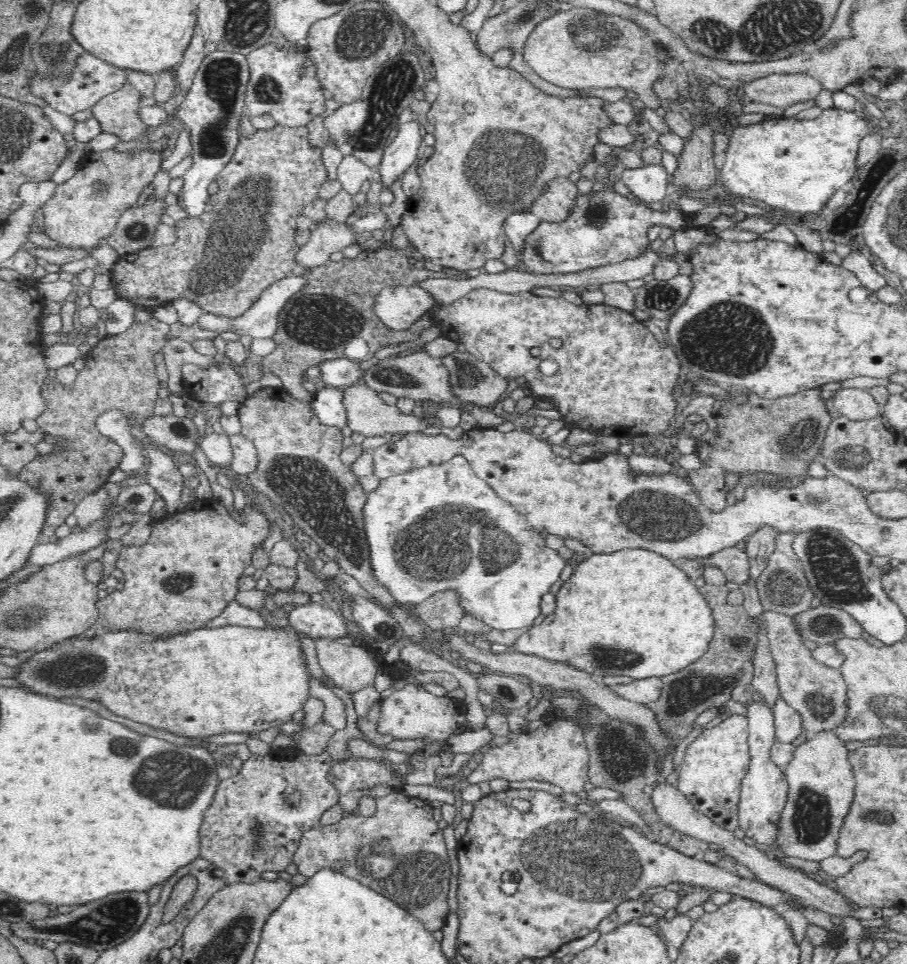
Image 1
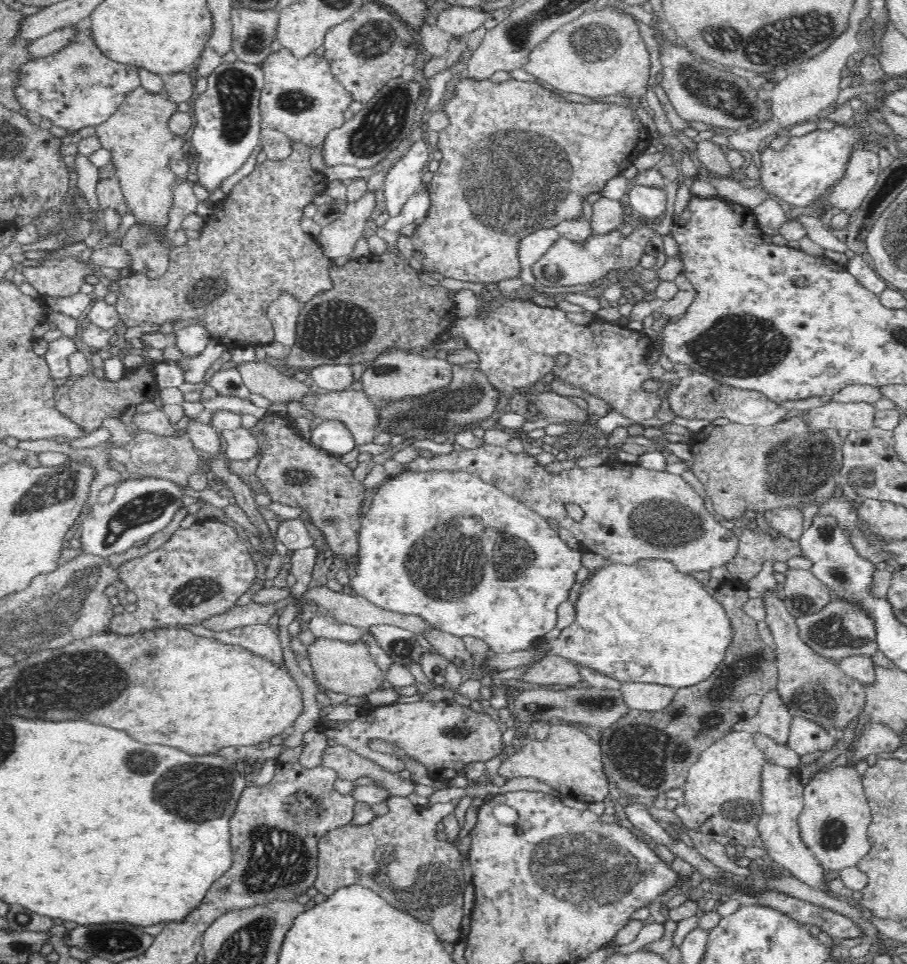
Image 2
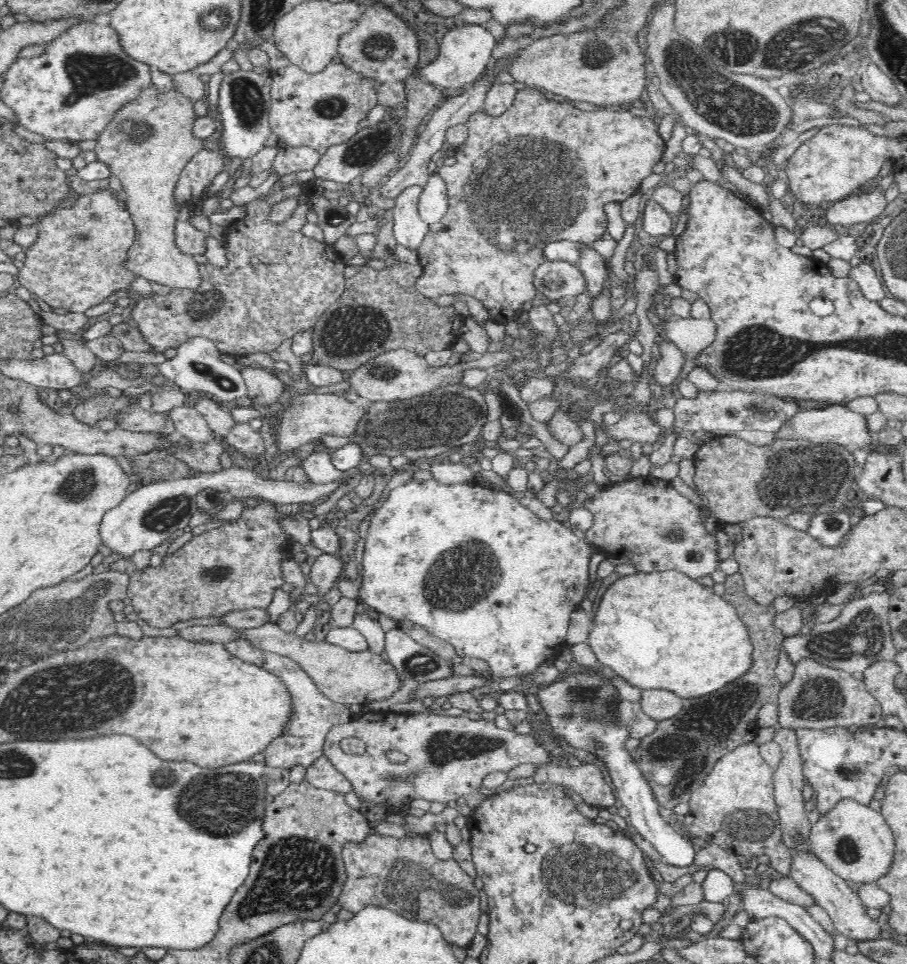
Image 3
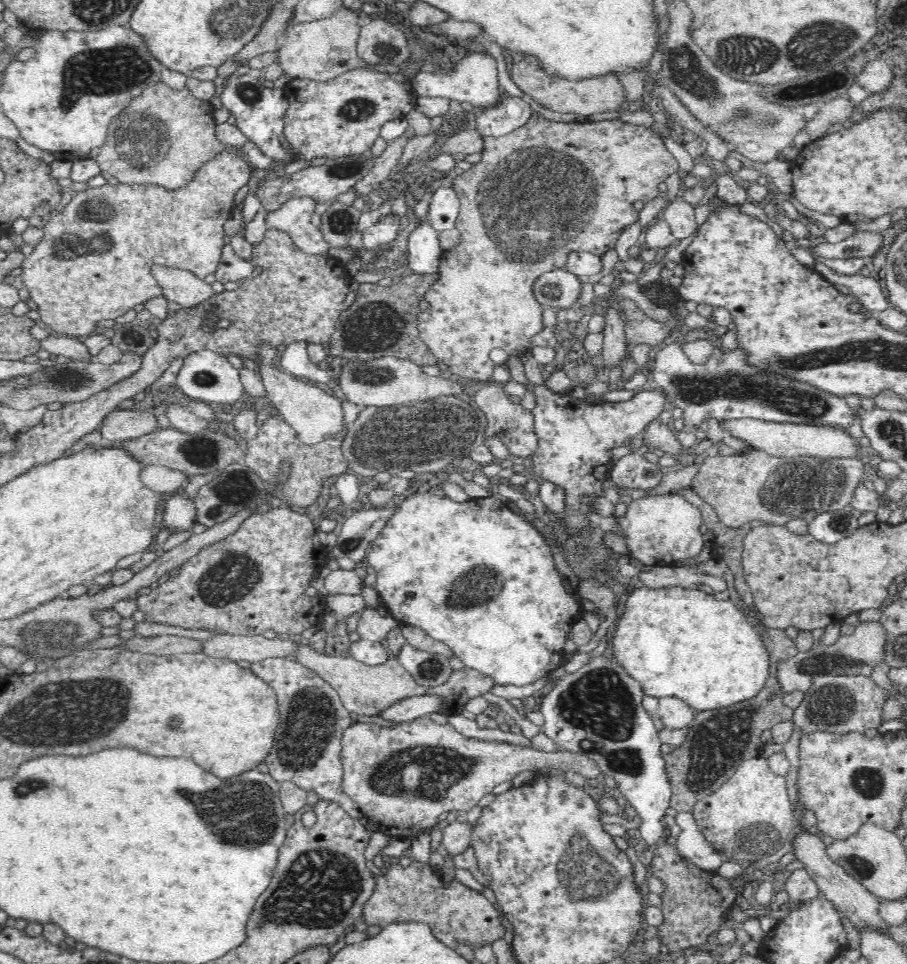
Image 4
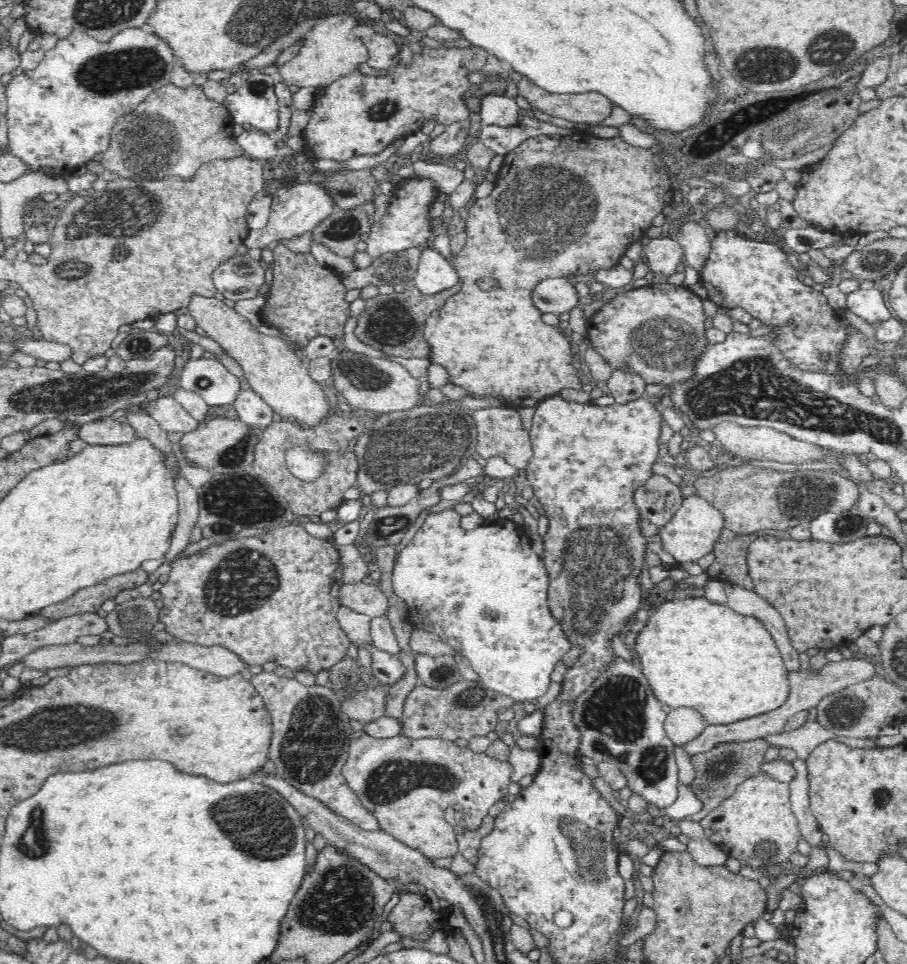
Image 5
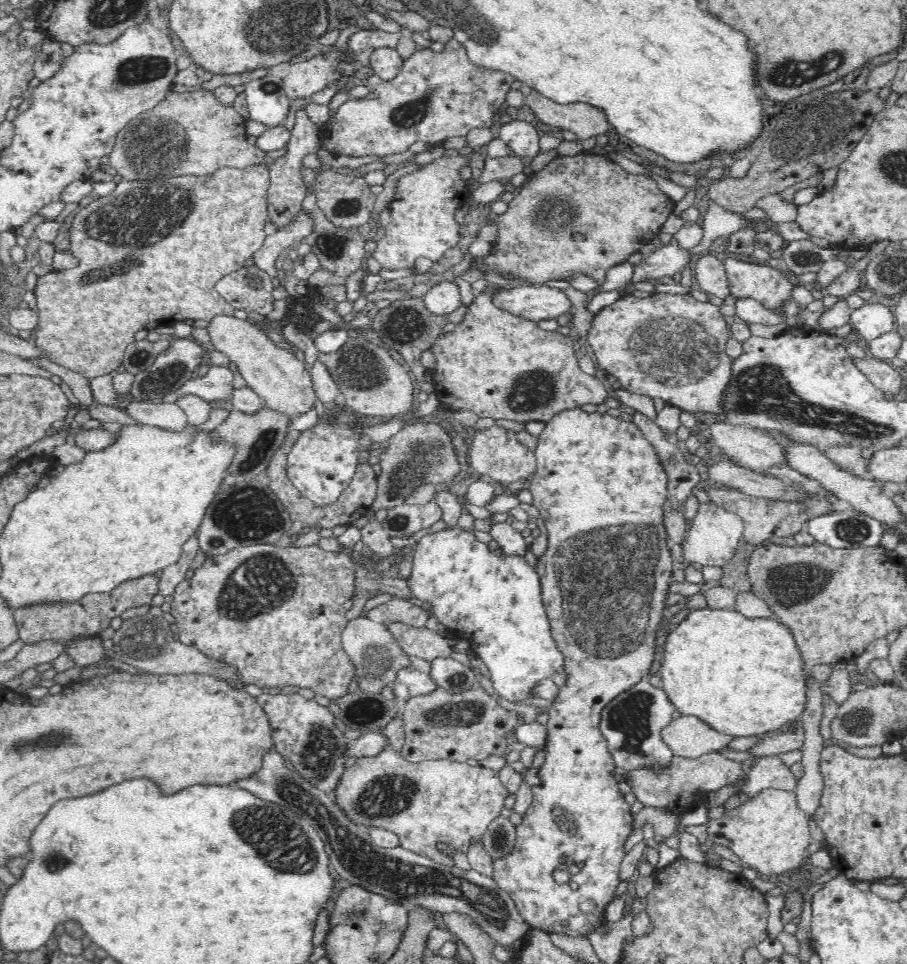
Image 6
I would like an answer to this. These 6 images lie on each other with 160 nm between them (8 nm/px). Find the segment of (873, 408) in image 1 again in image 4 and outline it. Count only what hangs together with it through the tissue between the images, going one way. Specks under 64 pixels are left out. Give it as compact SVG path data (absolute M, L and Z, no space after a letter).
M731 418L721 423L725 434L736 436L748 446L764 449L774 456L854 456L861 452L850 429L826 423L779 423L755 418Z

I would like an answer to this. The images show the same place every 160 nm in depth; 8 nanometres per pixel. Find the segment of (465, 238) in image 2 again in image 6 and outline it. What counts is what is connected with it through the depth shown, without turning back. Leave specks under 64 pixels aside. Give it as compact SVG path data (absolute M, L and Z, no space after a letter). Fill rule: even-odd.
M588 147L574 156L554 156L542 170L532 172L525 181L513 184L514 196L506 200L506 212L493 212L491 224L496 228L490 254L482 256L482 264L508 284L539 284L548 281L570 281L576 274L586 274L601 286L606 283L609 268L623 263L636 251L647 249L675 203L656 180L646 174L632 174L604 154L590 154ZM494 285L486 286L478 296L474 296L474 300L472 300L470 306L466 308L466 314L462 316L462 320L460 320L450 332L442 332L442 334L440 332L440 334L433 339L429 350L434 355L435 361L433 368L430 370L430 382L432 383L433 390L438 400L441 402L441 405L449 410L470 410L475 412L478 416L482 416L482 418L493 418L495 421L507 419L515 422L523 422L524 424L530 421L547 421L554 413L560 412L562 409L583 408L587 404L600 406L600 404L608 398L608 393L606 389L604 389L604 384L598 377L586 374L586 372L580 369L578 365L578 355L581 351L578 349L576 342L570 339L565 330L542 330L536 321L530 320L528 317L524 317L524 315L516 315L516 313L498 307L498 304L494 303L492 298L501 291L506 291L506 288L504 288L504 286L502 286L502 288Z

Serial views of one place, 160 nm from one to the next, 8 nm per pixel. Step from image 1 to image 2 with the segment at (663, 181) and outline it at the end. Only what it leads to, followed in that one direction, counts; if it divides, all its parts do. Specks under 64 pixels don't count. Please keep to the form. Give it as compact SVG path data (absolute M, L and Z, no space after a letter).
M635 183L628 188L628 200L636 212L637 218L658 221L666 211L666 190L662 187L651 187Z

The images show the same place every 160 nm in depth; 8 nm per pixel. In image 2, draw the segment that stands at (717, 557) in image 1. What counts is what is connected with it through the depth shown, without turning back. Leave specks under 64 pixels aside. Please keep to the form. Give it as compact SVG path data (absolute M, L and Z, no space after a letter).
M766 590L760 598L766 610L766 626L770 629L776 644L778 693L782 695L791 716L807 718L826 730L844 728L852 720L854 708L863 703L863 688L860 681L848 676L832 660L819 655L800 639L797 623L776 593Z

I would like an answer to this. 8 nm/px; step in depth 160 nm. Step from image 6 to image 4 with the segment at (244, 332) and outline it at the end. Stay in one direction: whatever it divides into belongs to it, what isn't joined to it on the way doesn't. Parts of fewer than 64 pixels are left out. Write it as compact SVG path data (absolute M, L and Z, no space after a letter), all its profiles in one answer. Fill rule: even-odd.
M152 263L149 271L162 290L164 298L172 298L172 301L183 307L200 305L215 294L212 286L190 269L166 263ZM262 346L260 350L262 362L258 362L258 372L266 387L267 397L280 412L282 418L291 426L294 432L293 438L297 435L298 441L310 446L323 441L328 436L343 434L349 430L346 423L341 400L334 395L328 395L325 391L313 385L304 383L298 377L286 373L274 364L278 361L278 351L271 346Z

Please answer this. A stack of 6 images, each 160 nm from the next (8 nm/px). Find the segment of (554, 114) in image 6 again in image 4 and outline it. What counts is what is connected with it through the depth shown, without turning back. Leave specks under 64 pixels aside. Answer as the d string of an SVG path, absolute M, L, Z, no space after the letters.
M526 54L522 60L512 64L511 79L526 94L527 99L533 99L552 111L561 113L576 113L590 118L610 115L620 110L620 105L626 102L626 92L620 82L619 72L592 76L584 80L571 80L559 74L551 74L543 66L538 55Z

